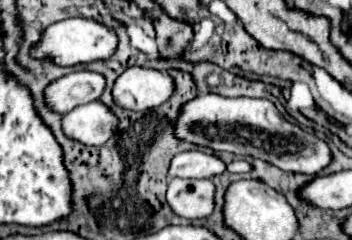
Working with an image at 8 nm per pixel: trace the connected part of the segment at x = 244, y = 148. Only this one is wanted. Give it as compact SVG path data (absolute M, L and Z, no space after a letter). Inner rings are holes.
M200 93L194 101L184 105L184 113L180 113L176 121L176 135L194 145L210 147L214 151L230 151L234 155L250 155L262 159L288 173L316 175L332 163L332 151L328 143L324 139L318 139L314 133L308 133L298 125L286 121L276 105L268 99L234 99L214 93Z

